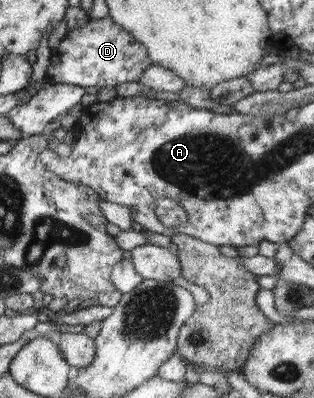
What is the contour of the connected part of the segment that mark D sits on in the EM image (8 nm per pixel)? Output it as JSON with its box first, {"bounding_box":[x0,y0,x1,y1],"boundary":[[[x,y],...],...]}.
{"bounding_box":[46,16,152,88],"boundary":[[[109,16],[102,19],[90,18],[83,29],[68,31],[61,39],[60,47],[54,50],[52,66],[46,73],[49,83],[80,85],[98,88],[115,87],[129,81],[138,81],[140,75],[152,64],[147,49]]]}

